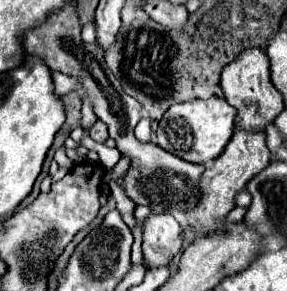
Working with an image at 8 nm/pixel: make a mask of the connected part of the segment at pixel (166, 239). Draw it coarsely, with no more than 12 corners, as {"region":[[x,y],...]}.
{"region":[[172,215],[144,221],[142,259],[168,267],[180,251],[182,227]]}

